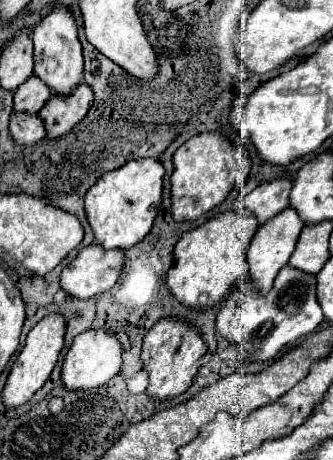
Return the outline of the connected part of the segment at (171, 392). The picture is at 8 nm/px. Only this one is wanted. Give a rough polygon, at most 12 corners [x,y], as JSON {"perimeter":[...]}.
{"perimeter":[[178,319],[144,337],[146,395],[172,399],[192,385],[206,345]]}

